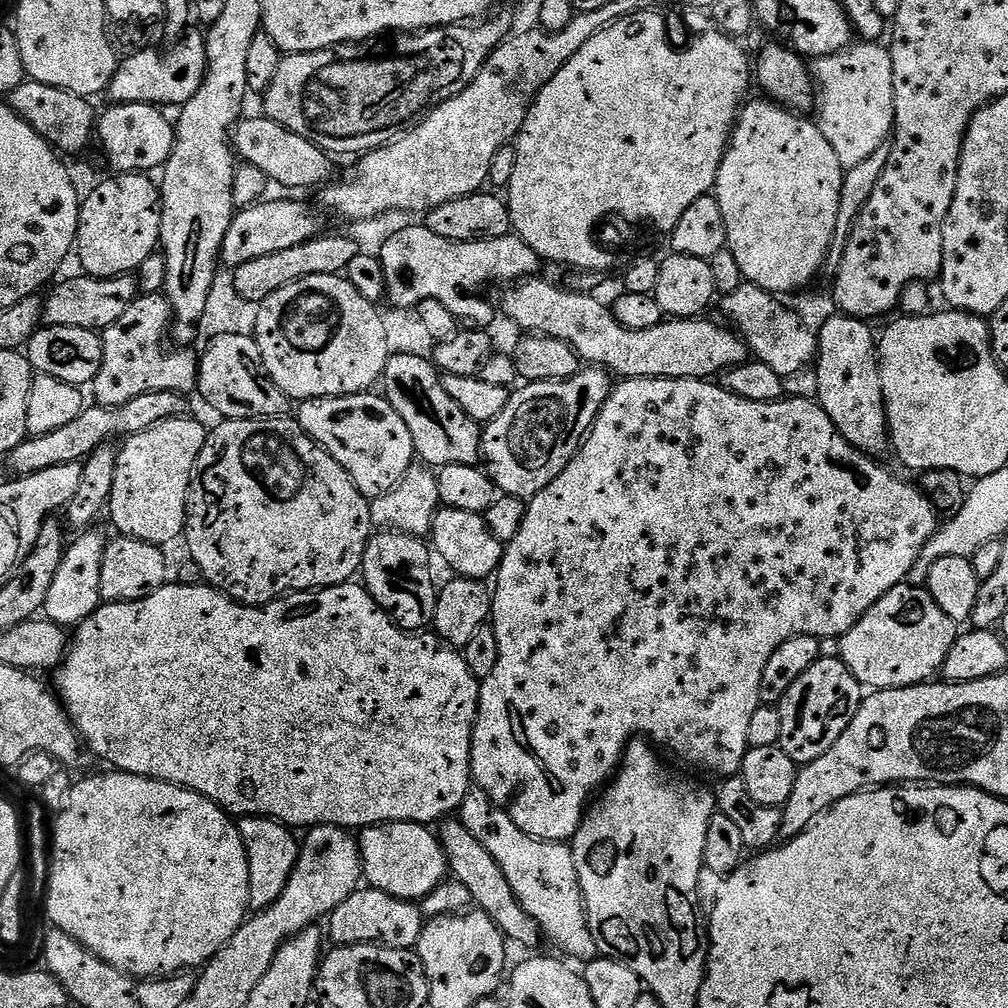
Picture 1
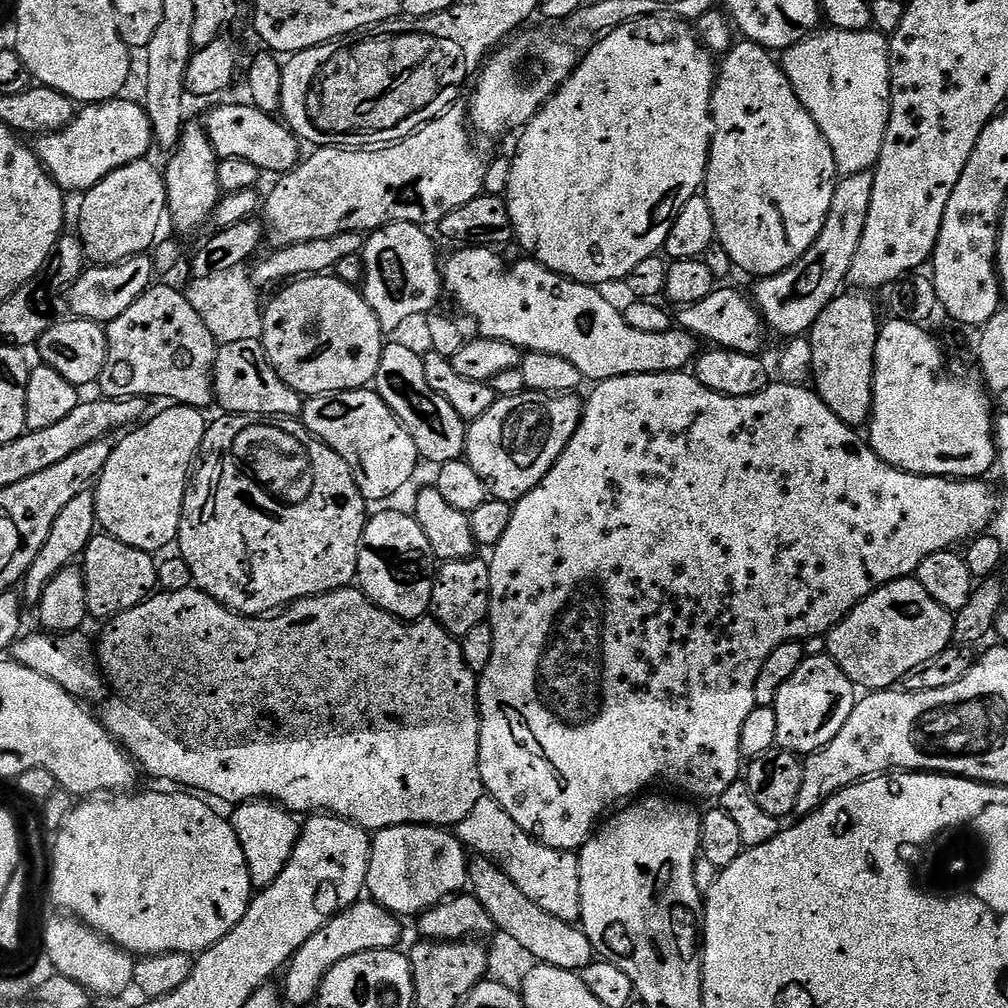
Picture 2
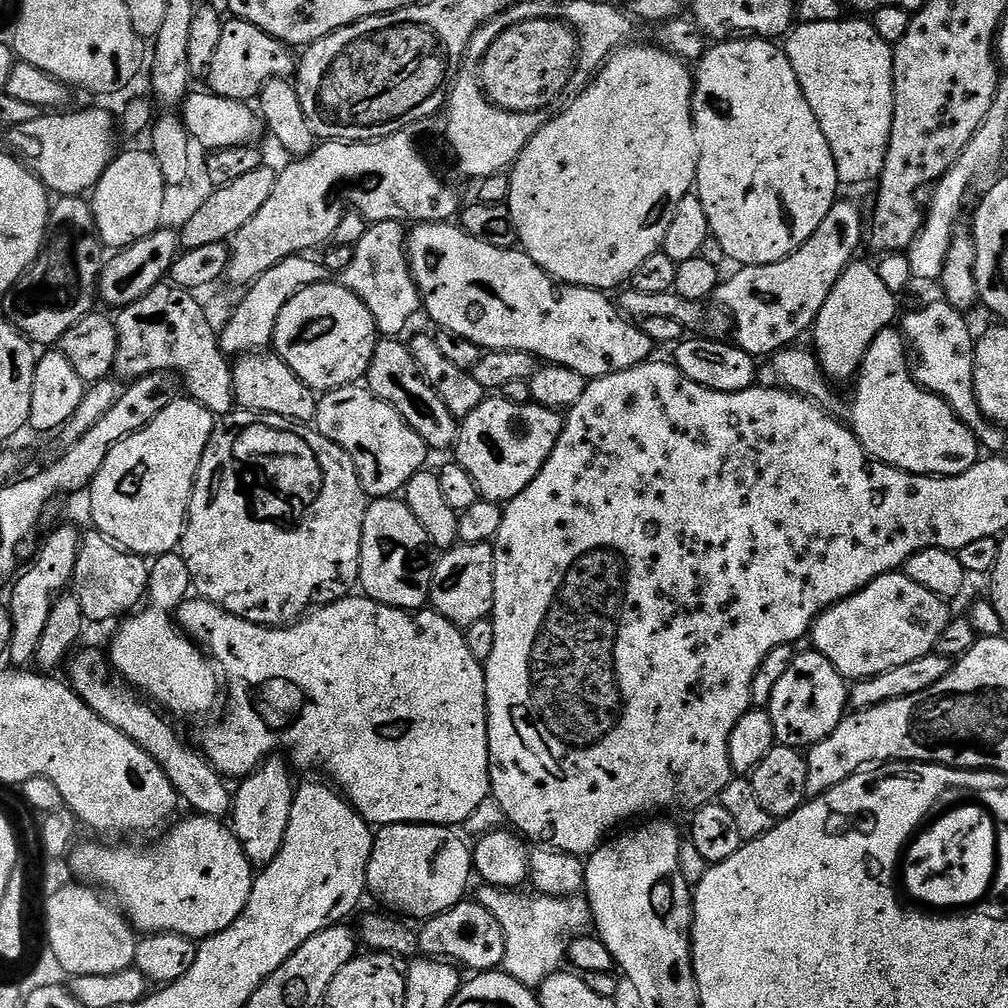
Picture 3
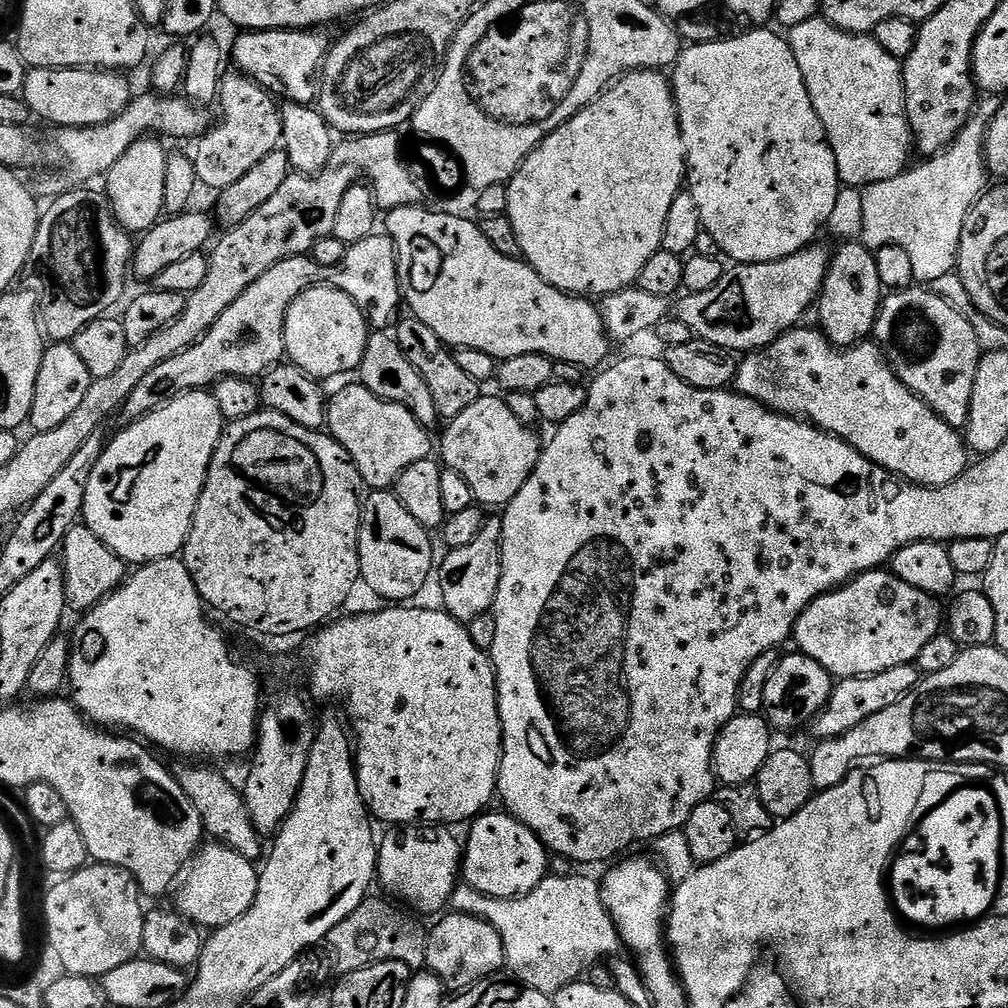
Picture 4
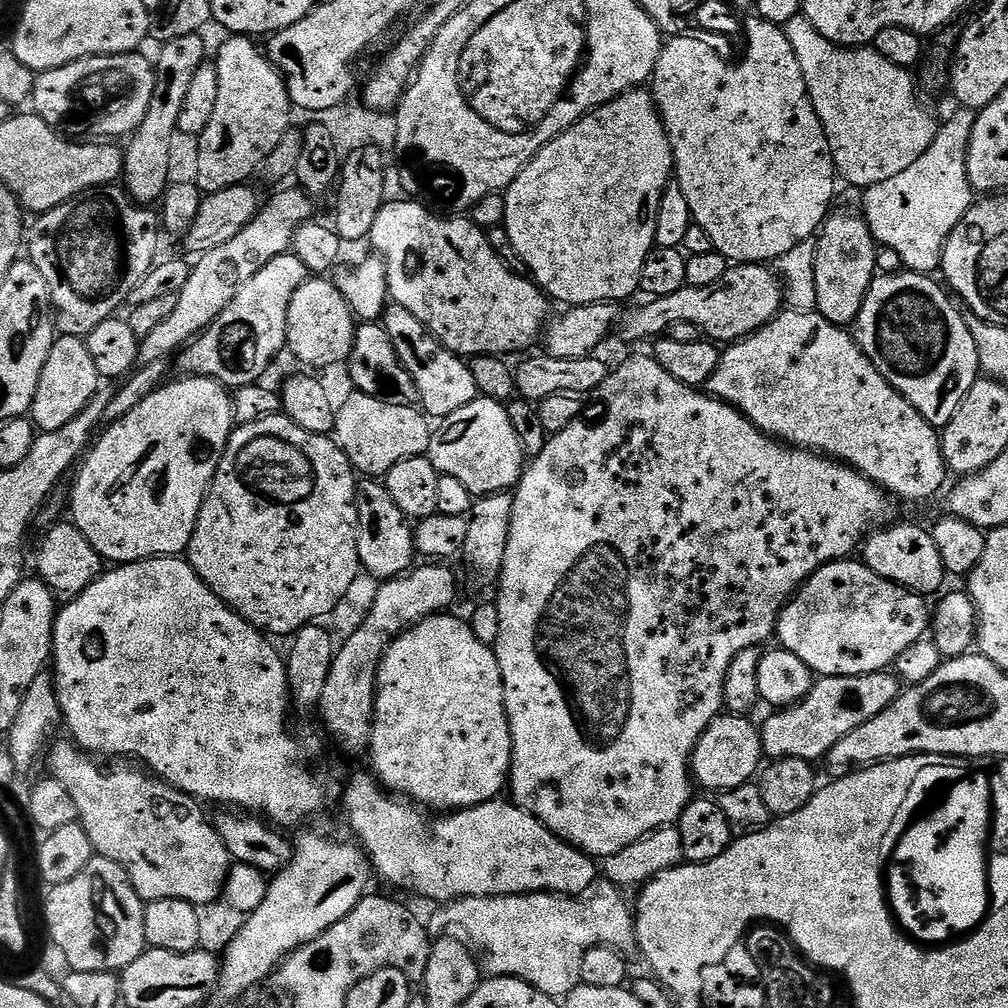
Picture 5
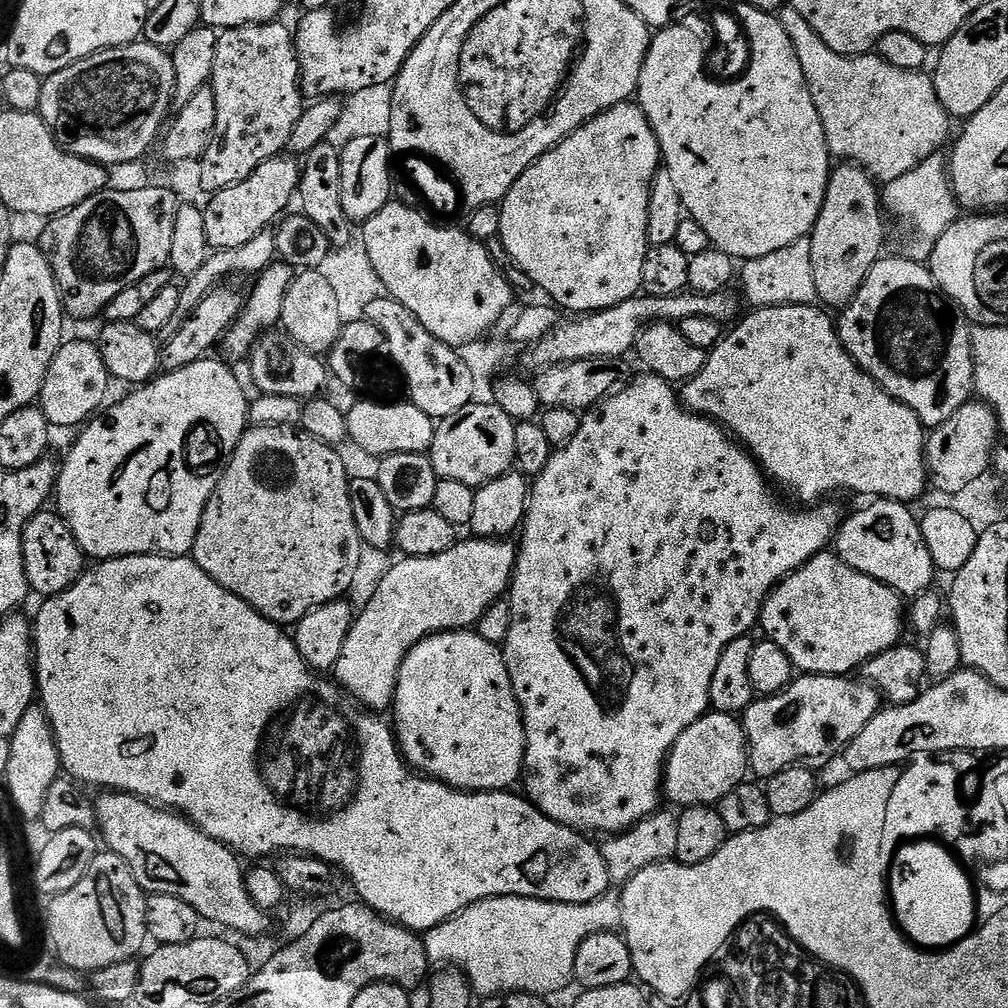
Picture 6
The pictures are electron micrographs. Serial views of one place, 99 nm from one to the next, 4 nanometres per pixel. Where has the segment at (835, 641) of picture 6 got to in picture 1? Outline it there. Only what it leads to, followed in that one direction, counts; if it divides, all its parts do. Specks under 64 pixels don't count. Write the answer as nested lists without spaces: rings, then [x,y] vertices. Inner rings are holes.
[[[905,582],[890,589],[882,598],[878,598],[878,602],[874,602],[874,606],[866,610],[864,617],[845,636],[839,637],[838,659],[846,665],[850,674],[854,674],[856,681],[865,689],[909,688],[915,684],[931,681],[935,677],[932,675],[935,672],[937,675],[943,669],[946,654],[950,654],[950,646],[954,646],[957,635],[957,621],[942,614],[938,602],[934,602],[927,587]]]

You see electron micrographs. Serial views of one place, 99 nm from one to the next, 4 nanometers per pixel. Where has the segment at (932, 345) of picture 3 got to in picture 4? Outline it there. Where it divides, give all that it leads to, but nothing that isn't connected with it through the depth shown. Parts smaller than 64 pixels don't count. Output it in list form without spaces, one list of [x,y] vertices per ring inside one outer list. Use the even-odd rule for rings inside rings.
[[[913,286],[900,291],[889,291],[883,297],[876,319],[875,343],[879,344],[888,359],[894,375],[910,389],[919,400],[925,400],[950,427],[963,430],[968,426],[968,407],[972,397],[974,374],[982,355],[978,328],[975,328],[958,309],[947,304],[936,292],[924,286]]]

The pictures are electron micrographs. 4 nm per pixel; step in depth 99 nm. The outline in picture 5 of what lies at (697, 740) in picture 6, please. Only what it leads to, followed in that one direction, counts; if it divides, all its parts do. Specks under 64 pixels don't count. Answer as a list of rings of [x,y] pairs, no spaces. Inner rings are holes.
[[[721,714],[714,722],[710,722],[692,751],[692,779],[699,787],[701,784],[702,787],[709,788],[712,794],[729,792],[749,783],[761,771],[760,760],[763,761],[765,755],[760,741],[760,728],[750,721],[748,716]]]

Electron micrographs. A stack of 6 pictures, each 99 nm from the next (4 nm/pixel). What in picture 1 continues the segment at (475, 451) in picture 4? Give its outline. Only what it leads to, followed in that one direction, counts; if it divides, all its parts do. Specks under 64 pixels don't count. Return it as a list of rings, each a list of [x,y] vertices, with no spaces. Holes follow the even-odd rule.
[[[588,366],[565,380],[543,380],[537,384],[528,382],[520,387],[509,395],[506,410],[502,410],[498,418],[483,425],[480,455],[483,467],[499,491],[505,496],[516,496],[527,502],[546,490],[546,486],[550,486],[550,482],[554,482],[554,478],[566,470],[598,418],[606,398],[612,393],[614,380],[605,369]]]

